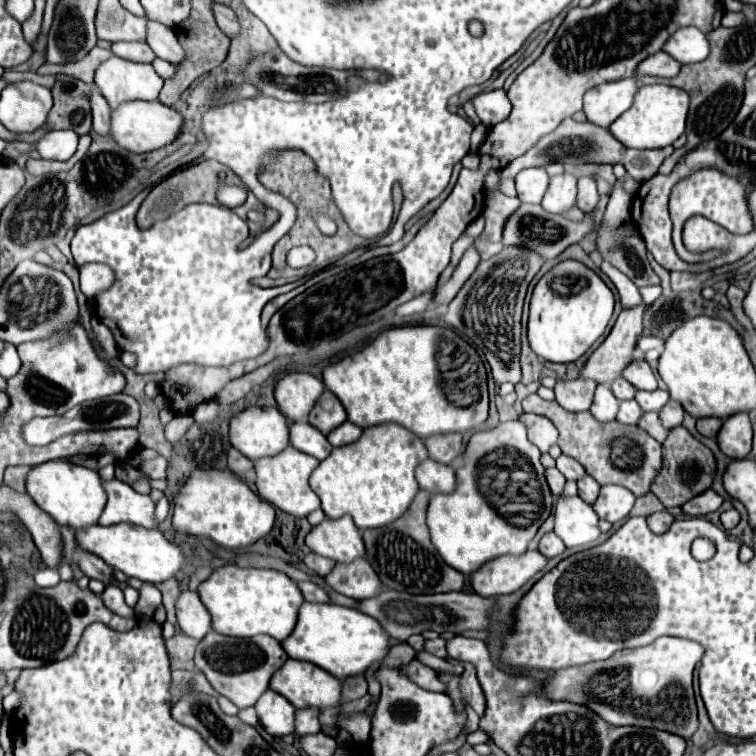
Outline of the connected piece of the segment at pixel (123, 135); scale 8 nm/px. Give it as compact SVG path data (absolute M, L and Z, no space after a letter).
M126 102L122 104L118 110L112 112L112 132L110 136L126 150L134 152L134 154L144 154L144 152L152 152L158 148L164 148L168 144L172 144L180 130L182 130L184 118L182 114L178 114L174 108L156 102Z

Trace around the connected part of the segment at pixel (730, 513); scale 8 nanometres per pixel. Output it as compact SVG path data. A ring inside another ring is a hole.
M732 508L720 515L720 521L725 529L732 529L739 523L740 514L736 509Z

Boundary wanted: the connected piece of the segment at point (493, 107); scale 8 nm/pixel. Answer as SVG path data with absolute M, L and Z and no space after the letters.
M492 90L492 92L476 94L472 98L472 104L474 104L474 110L476 110L478 118L488 128L506 120L508 114L510 114L510 108L512 108L504 90Z

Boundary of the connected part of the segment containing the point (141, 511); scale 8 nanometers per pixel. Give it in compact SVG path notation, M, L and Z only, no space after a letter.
M104 480L104 490L108 496L108 504L100 514L100 526L110 524L136 524L144 528L154 528L154 504L150 496L138 494L132 486L114 480Z

